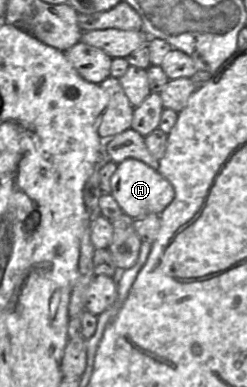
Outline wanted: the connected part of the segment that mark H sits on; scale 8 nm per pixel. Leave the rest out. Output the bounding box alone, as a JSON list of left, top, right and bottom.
[110,158,174,219]

